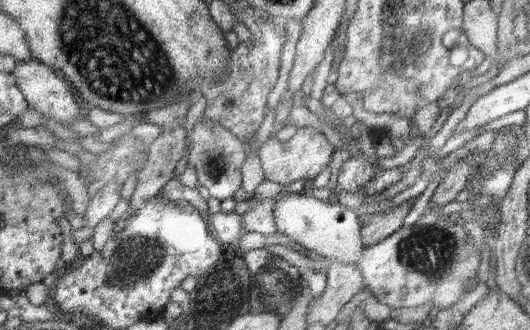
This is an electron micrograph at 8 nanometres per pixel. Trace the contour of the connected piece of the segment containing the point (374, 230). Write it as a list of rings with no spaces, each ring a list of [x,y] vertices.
[[[415,197],[386,212],[373,213],[371,218],[361,221],[365,247],[386,240],[404,226],[406,216],[414,206]]]

